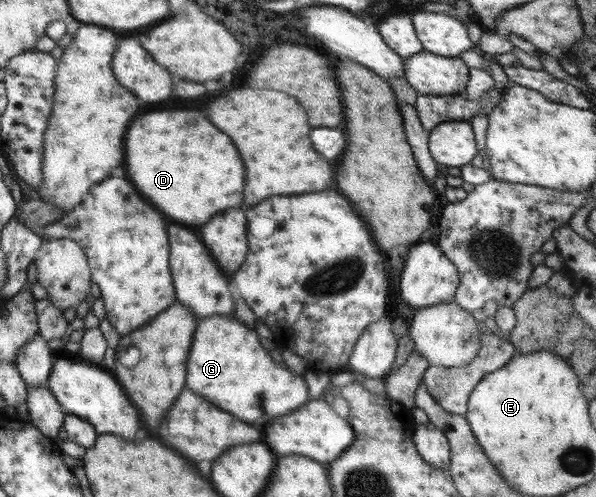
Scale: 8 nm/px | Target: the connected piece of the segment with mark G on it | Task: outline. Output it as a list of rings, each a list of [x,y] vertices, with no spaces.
[[[214,314],[197,320],[191,348],[188,352],[185,374],[186,388],[202,395],[208,403],[216,405],[218,409],[232,413],[236,419],[244,421],[244,423],[258,421],[264,413],[270,417],[284,415],[284,413],[292,411],[294,405],[298,405],[302,401],[306,403],[310,399],[303,376],[290,372],[284,363],[274,362],[269,353],[260,346],[255,330],[230,316]]]

